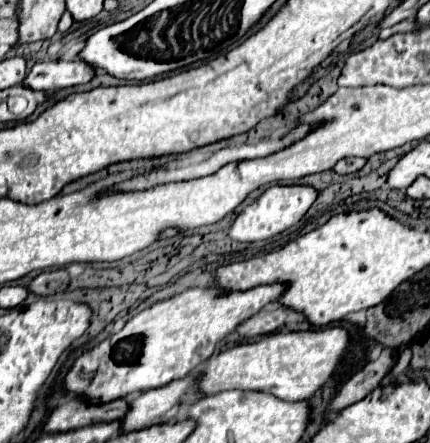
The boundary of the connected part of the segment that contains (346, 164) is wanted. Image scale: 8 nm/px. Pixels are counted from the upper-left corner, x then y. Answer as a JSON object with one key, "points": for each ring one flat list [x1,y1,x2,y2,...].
{"points":[[346,158,334,166,334,172,336,174,352,174,352,172,358,172,364,164,366,164,364,158]]}

